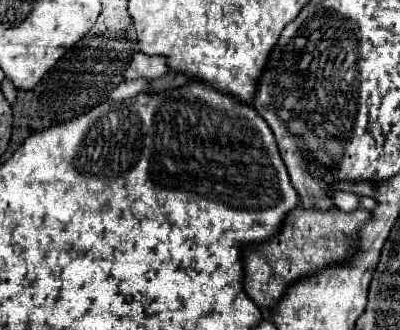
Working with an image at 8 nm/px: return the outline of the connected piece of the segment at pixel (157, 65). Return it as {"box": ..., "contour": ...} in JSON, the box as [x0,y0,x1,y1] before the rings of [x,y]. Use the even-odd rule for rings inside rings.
{"box":[124,53,168,79],"contour":[[[134,53],[130,67],[126,69],[124,77],[126,79],[138,79],[138,77],[146,77],[146,79],[158,79],[164,73],[168,73],[168,63],[164,61],[164,57],[160,55],[144,55],[144,53]]]}

